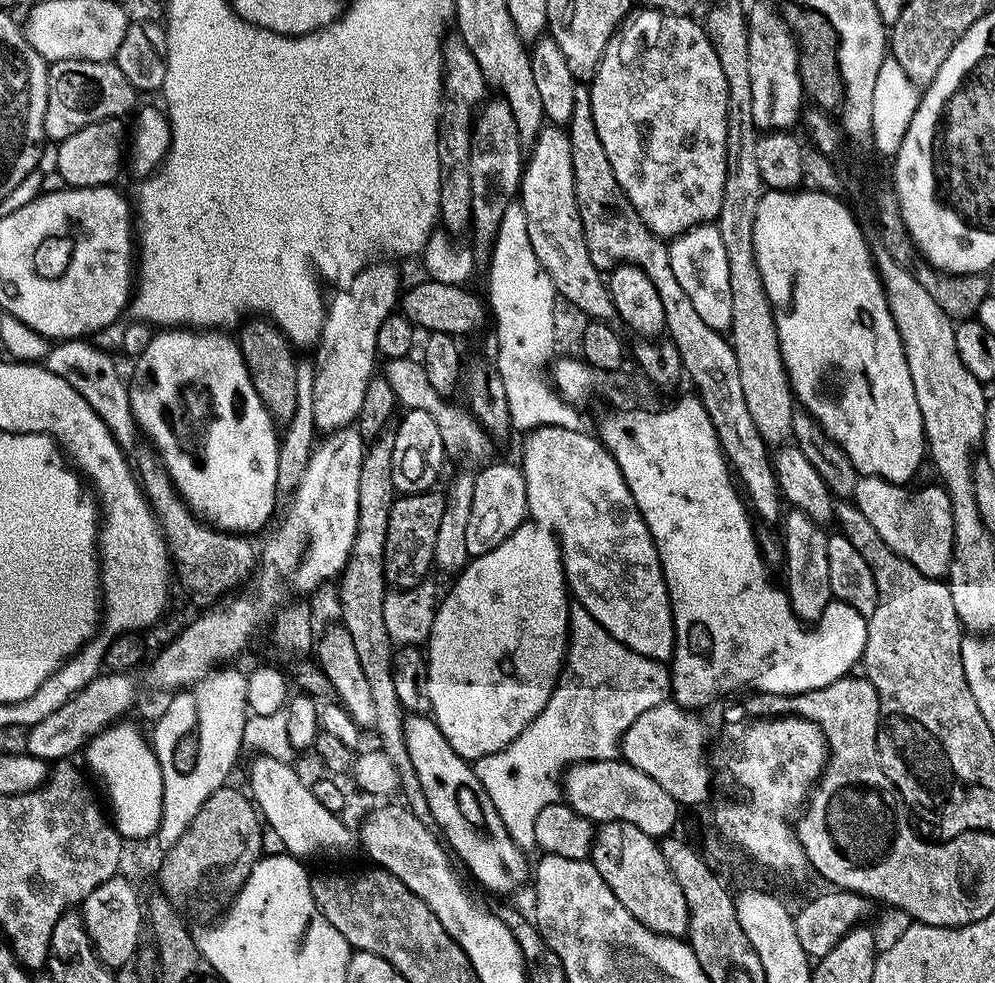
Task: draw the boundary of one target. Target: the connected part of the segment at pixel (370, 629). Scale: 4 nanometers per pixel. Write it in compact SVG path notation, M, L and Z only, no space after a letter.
M388 421L381 433L369 443L365 451L358 478L358 530L355 534L351 558L340 575L338 582L341 600L340 622L350 632L354 648L360 661L360 668L371 691L374 701L376 720L372 727L380 742L379 749L387 757L395 770L404 800L403 805L414 818L431 834L439 837L439 824L434 820L426 797L416 775L416 771L408 754L404 734L405 711L396 696L392 674L394 645L386 632L385 618L382 615L384 598L387 596L388 584L384 575L384 554L386 530L389 529L389 514L396 499L396 491L392 480L393 450L396 432L399 425Z

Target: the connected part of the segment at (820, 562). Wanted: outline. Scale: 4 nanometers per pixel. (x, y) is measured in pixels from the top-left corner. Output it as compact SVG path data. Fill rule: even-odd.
M797 510L790 512L789 516L787 513L782 520L782 525L784 524L784 556L788 559L788 565L784 568L785 574L788 575L788 584L786 583L788 604L797 620L815 622L826 610L828 604L834 600L827 557L829 533L823 532L825 529L804 512Z

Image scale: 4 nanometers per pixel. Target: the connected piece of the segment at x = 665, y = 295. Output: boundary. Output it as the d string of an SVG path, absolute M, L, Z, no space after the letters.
M577 86L574 90L574 110L568 119L566 131L576 171L576 201L588 249L593 254L599 253L599 248L604 252L621 251L621 261L639 264L650 278L650 282L654 282L658 298L662 298L662 310L666 310L664 326L667 339L678 350L687 379L689 376L700 391L699 403L708 419L712 421L721 452L741 487L744 486L743 491L753 513L757 513L766 522L777 523L782 516L782 495L770 452L767 452L767 443L754 426L749 407L746 406L742 378L738 374L738 358L731 343L725 337L723 340L720 337L723 335L717 329L702 322L698 310L694 310L694 302L690 302L690 294L682 290L678 278L674 278L674 270L670 270L668 244L644 224L636 213L635 206L629 202L616 183L610 158L606 158L602 150L602 138L598 138L598 130L594 126L592 94L587 87Z

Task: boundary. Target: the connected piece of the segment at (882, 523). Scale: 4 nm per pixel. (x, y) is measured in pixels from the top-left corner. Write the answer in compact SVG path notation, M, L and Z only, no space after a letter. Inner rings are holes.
M861 475L856 481L856 494L854 503L856 507L866 514L870 526L878 530L878 534L896 552L902 553L904 559L909 560L919 572L928 576L943 573L952 563L952 539L954 538L954 518L950 498L943 487L916 488L911 492L911 487L892 483L890 480L881 480L879 476Z

